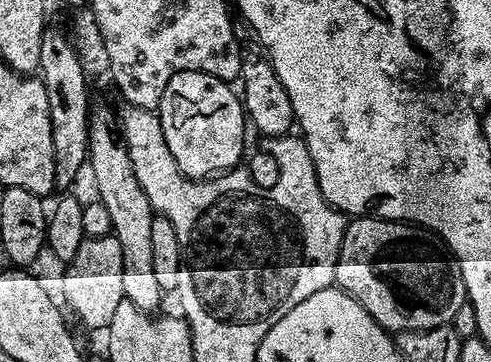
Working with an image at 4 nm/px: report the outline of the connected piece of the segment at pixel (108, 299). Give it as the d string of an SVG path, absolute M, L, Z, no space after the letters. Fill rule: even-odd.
M114 234L102 236L101 238L86 237L77 250L77 254L66 265L67 273L63 276L63 296L67 299L67 304L79 315L79 320L83 324L88 324L91 328L106 329L108 322L117 311L117 306L125 298L123 287L121 286L121 274L123 273L123 263L121 262L121 242L117 242Z

